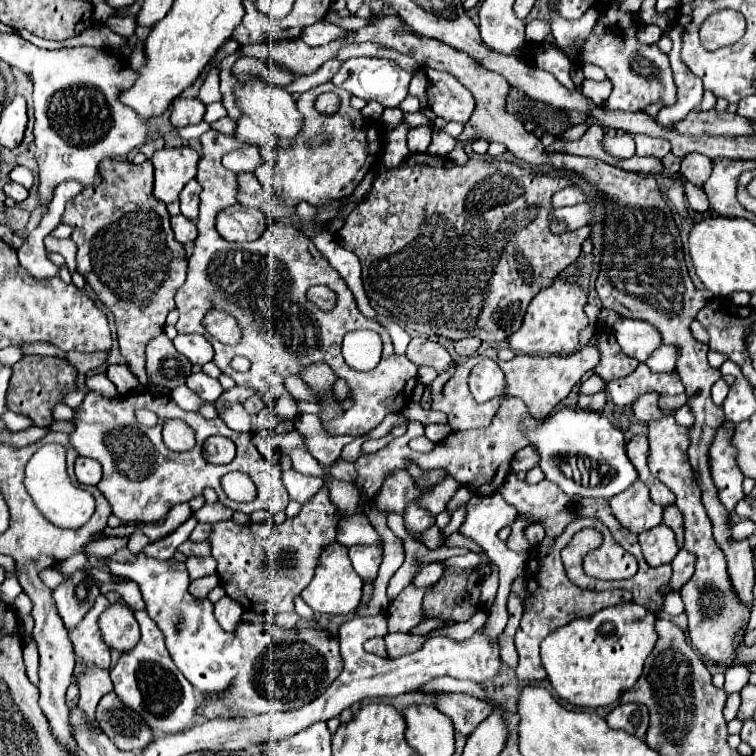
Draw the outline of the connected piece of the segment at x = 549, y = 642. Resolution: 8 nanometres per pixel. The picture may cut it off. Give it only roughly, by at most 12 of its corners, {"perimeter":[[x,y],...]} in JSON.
{"perimeter":[[628,602],[542,640],[556,694],[618,702],[656,644],[656,616]]}

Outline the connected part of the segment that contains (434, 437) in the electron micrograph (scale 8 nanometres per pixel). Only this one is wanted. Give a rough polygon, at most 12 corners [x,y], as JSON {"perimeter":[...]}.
{"perimeter":[[428,424],[426,438],[434,444],[442,442],[450,434],[450,426]]}

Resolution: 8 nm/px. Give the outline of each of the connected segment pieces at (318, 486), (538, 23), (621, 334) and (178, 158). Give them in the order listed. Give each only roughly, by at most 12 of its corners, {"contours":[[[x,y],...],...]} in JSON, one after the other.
{"contours":[[[284,470],[290,500],[308,504],[322,478]],[[546,20],[526,24],[526,42],[540,44],[550,24]],[[620,318],[612,332],[622,352],[644,362],[660,346],[648,322]],[[188,146],[154,152],[154,196],[176,202],[196,178],[200,156]]]}

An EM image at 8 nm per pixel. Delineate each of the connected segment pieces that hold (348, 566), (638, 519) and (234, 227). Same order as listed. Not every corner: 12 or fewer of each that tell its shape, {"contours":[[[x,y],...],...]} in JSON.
{"contours":[[[330,542],[302,600],[322,614],[354,612],[360,576]],[[636,480],[610,506],[636,534],[662,524],[664,508]],[[236,204],[216,216],[224,240],[250,242],[266,230],[260,210]]]}

